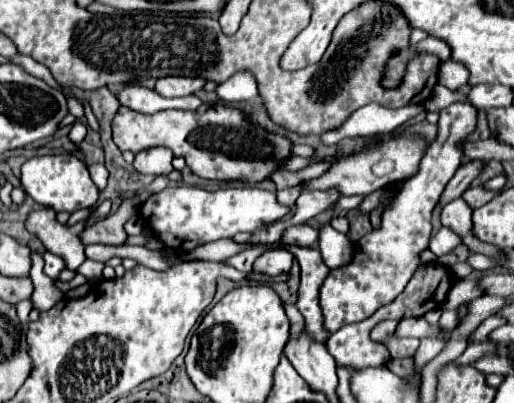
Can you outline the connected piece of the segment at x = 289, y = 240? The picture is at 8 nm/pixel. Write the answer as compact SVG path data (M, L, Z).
M307 224L289 226L281 234L281 244L295 244L295 246L311 246L319 238L319 232Z

